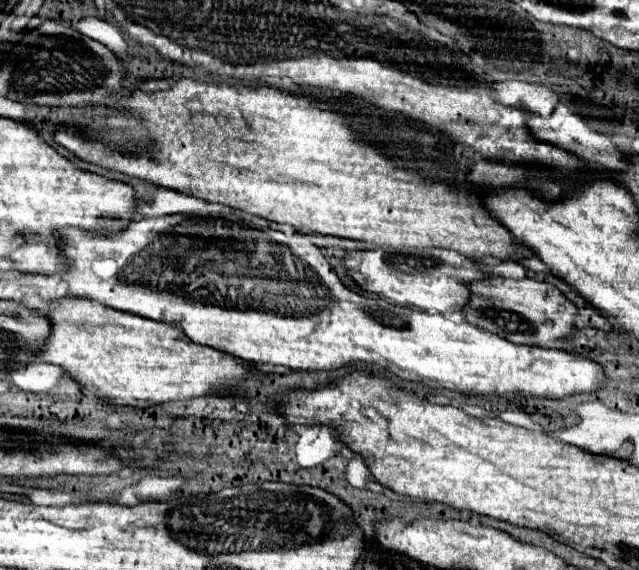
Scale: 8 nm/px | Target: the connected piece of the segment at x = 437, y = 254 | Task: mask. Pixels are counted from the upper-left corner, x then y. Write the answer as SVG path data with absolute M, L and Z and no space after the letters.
M376 247L348 255L348 275L362 287L362 291L390 299L398 305L414 305L418 309L434 309L442 315L458 313L468 307L472 295L470 285L476 279L492 279L490 271L482 269L480 261L462 257L450 249L408 249L408 247Z

